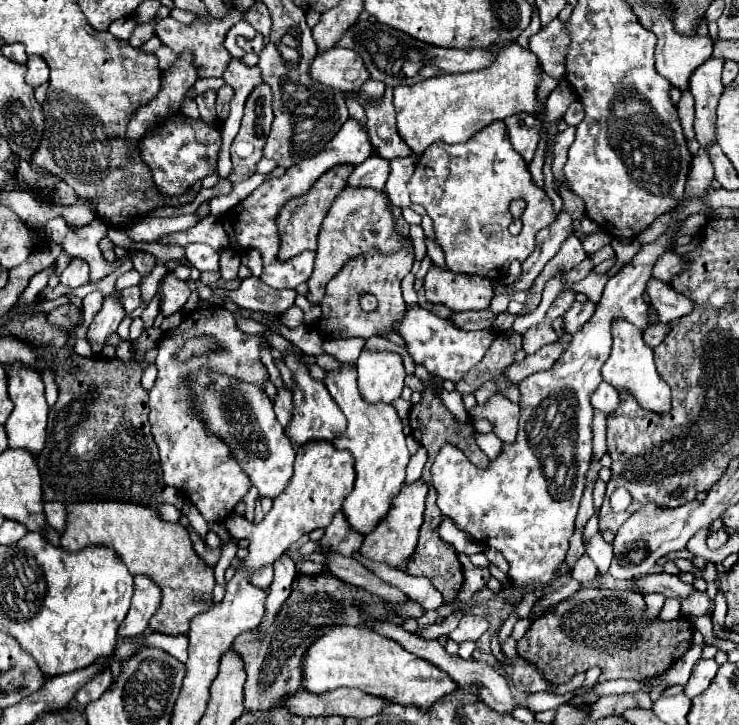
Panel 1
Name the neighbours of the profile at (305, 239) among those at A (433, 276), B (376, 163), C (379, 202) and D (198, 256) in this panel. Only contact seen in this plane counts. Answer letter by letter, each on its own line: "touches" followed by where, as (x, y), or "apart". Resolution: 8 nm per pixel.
A: apart
B: touches (349, 175)
C: touches (325, 216)
D: apart

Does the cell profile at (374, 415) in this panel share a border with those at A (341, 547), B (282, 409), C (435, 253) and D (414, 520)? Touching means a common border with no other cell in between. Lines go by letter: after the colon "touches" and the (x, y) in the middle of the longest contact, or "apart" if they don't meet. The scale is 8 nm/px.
A: touches (349, 525)
B: apart
C: apart
D: touches (387, 512)

